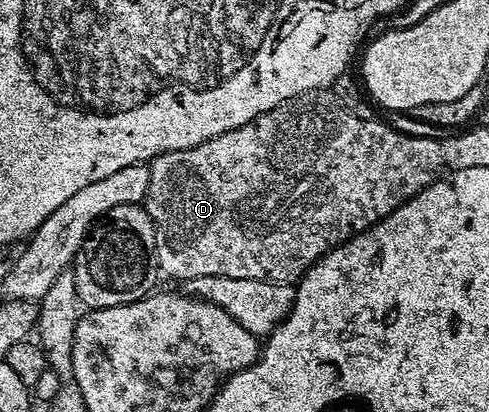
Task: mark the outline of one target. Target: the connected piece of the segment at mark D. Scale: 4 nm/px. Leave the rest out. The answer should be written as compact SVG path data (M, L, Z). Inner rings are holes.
M330 91L306 92L273 106L273 110L265 110L265 114L245 122L245 126L237 126L192 148L166 152L150 161L145 207L155 231L155 263L162 275L164 272L176 282L202 276L224 276L294 285L330 248L345 243L350 236L356 236L358 232L367 231L381 218L397 210L397 206L404 204L409 197L416 196L421 189L438 180L444 168L443 145L438 139L435 141L431 136L410 136L407 132L398 132L397 129L382 124L378 118L357 118L349 114L349 110L342 108Z

